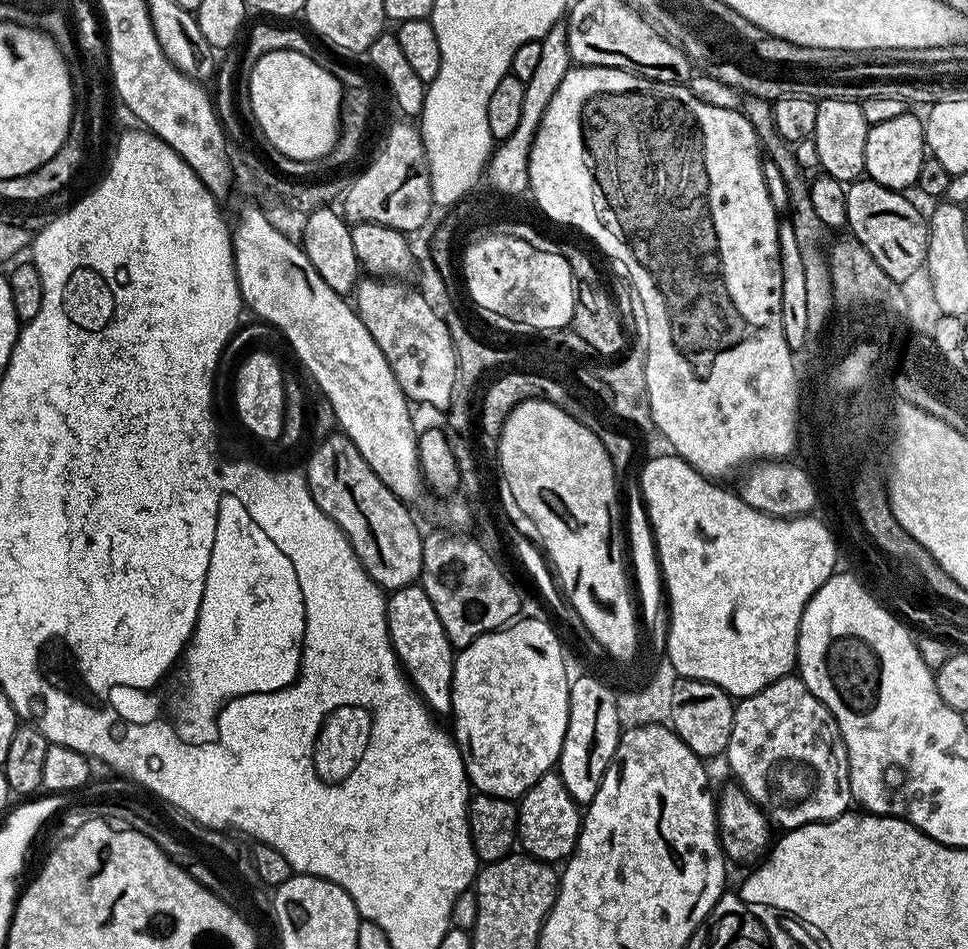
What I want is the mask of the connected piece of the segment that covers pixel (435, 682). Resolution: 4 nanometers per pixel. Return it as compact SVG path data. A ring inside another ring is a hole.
M419 583L395 589L387 597L387 602L388 633L409 685L415 688L421 700L428 705L429 712L451 713L454 649L446 638L446 630L442 630L442 622L438 618L438 610L434 610L434 602L430 602L426 590Z

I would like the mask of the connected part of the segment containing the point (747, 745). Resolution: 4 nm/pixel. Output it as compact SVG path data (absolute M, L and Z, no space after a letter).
M789 674L783 676L773 684L767 684L765 688L758 690L753 696L743 697L735 705L735 710L734 726L730 730L730 742L726 753L728 768L736 775L733 776L735 783L739 784L740 789L768 815L768 819L773 825L779 826L781 824L781 829L791 830L800 828L803 824L821 824L823 820L833 820L849 811L853 798L850 790L850 774L848 773L848 755L846 754L844 739L838 730L838 722L834 718L834 714L830 714L828 707L818 698L814 698L814 694L810 694L806 682L800 679L799 675Z

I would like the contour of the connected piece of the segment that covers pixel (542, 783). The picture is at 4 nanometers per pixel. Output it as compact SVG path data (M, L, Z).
M559 771L542 774L542 778L538 778L538 782L534 782L534 786L530 786L530 790L526 790L524 795L519 797L516 839L519 847L536 860L567 861L576 850L581 823L581 805L576 803L570 790L566 790L566 782L562 782Z

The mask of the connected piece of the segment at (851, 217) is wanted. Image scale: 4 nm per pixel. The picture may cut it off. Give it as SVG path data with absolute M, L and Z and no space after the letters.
M867 178L853 180L847 185L844 193L844 205L848 215L847 231L852 231L849 233L864 246L865 250L874 258L876 265L891 280L905 282L904 280L910 279L919 268L921 271L925 267L928 259L928 222L910 206L909 202L906 202L900 190L887 188Z

